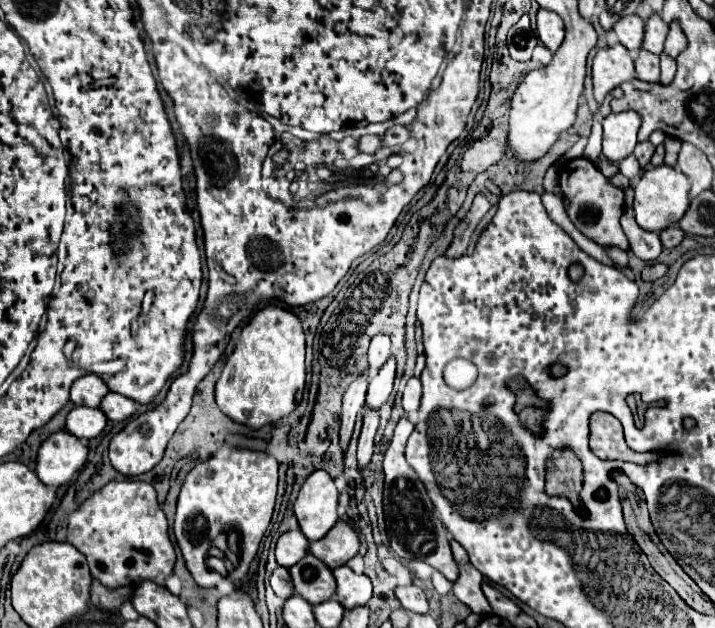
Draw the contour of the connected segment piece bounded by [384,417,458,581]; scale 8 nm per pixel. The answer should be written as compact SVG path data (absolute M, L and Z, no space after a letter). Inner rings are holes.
M402 417L394 429L394 437L384 453L384 515L386 515L386 531L390 537L392 551L402 559L418 559L434 569L438 569L448 581L458 579L458 565L452 557L450 543L446 537L446 529L438 519L434 517L434 507L430 497L426 495L426 489L414 469L404 459L404 447L412 433L414 425Z

